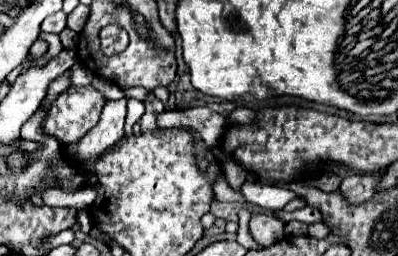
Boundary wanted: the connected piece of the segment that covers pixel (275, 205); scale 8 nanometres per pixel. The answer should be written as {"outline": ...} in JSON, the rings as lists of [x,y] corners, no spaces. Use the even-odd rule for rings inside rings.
{"outline":[[[255,183],[255,185],[243,185],[241,189],[241,197],[247,203],[259,205],[267,211],[275,211],[275,209],[283,209],[291,199],[297,199],[299,195],[289,191],[289,189],[281,189],[281,187],[271,187],[271,185],[263,185],[263,183]]]}

